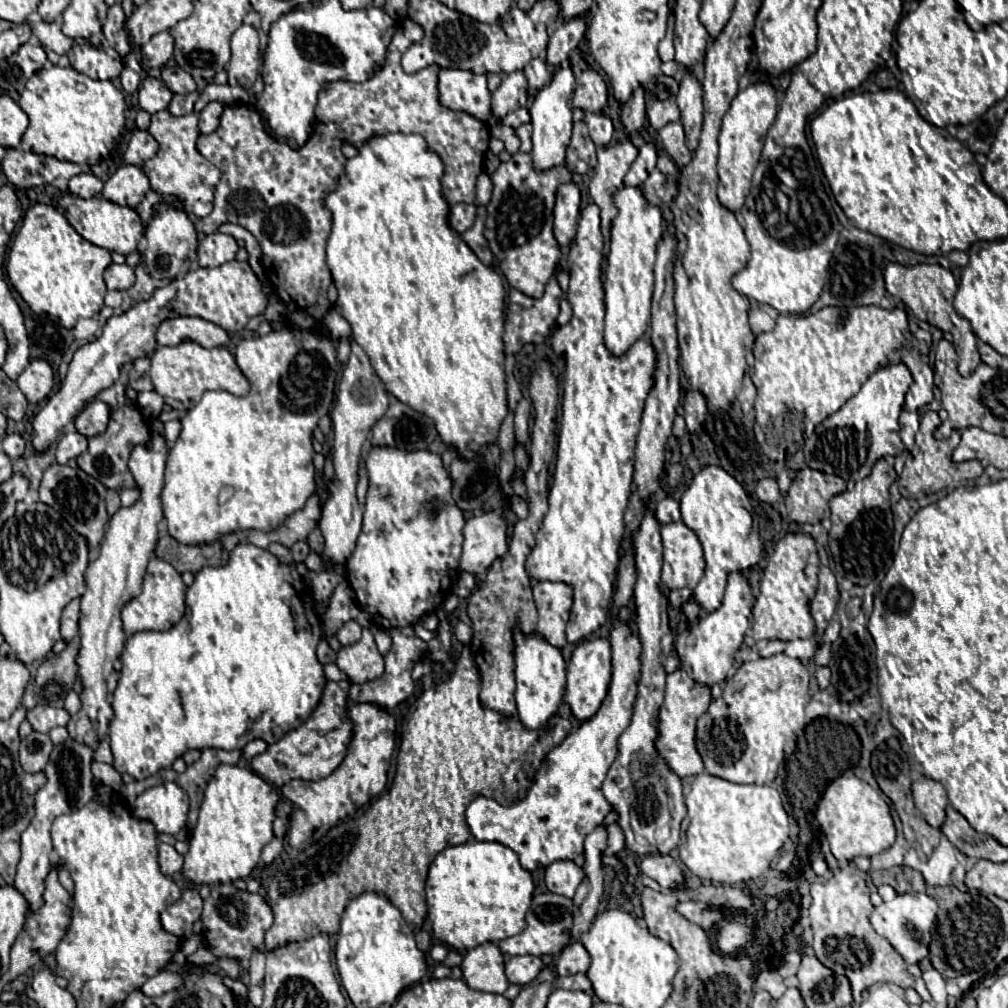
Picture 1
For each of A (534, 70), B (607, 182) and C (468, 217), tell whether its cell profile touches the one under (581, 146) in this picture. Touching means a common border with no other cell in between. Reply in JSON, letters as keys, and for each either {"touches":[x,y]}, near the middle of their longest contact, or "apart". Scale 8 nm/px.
{"A":"apart","B":{"touches":[596,160]},"C":"apart"}

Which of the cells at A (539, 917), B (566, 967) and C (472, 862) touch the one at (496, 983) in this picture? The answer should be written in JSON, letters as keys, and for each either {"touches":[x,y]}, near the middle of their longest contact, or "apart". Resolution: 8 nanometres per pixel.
{"A":{"touches":[500,950]},"B":"apart","C":{"touches":[479,945]}}

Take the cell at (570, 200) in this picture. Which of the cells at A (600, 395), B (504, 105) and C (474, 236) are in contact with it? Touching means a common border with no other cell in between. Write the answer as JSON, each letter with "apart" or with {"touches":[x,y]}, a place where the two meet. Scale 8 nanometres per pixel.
{"A":{"touches":[576,227]},"B":"apart","C":"apart"}

